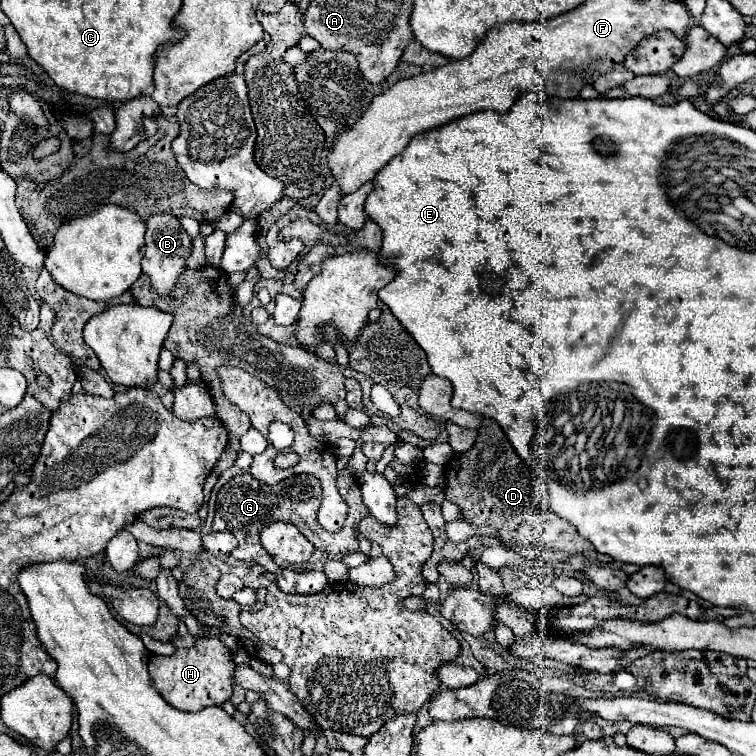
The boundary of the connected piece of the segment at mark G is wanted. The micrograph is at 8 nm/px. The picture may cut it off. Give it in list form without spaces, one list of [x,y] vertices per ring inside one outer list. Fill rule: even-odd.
[[[347,470],[339,472],[339,484],[341,484],[343,498],[347,498],[347,508],[349,508],[347,510],[347,520],[345,520],[343,528],[339,530],[339,534],[337,532],[327,532],[327,530],[321,528],[321,524],[317,524],[317,510],[319,510],[319,504],[321,504],[321,484],[319,484],[319,480],[313,480],[313,476],[293,476],[289,480],[283,480],[281,484],[267,486],[267,484],[257,482],[251,474],[237,474],[221,488],[221,492],[217,496],[217,512],[215,512],[213,530],[215,532],[231,532],[237,538],[239,544],[231,552],[233,558],[261,562],[273,574],[277,574],[277,566],[275,566],[273,558],[259,544],[261,528],[269,526],[271,522],[291,520],[301,532],[305,532],[307,540],[319,550],[325,550],[325,552],[331,552],[331,554],[357,552],[359,542],[357,542],[355,526],[361,522],[361,518],[367,516],[367,508],[361,500],[359,482]]]

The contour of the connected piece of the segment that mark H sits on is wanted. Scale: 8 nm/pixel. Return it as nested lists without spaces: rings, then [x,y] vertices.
[[[197,640],[193,648],[181,648],[173,656],[151,656],[149,674],[157,692],[183,712],[199,712],[207,706],[223,706],[233,694],[233,660],[221,640]]]

